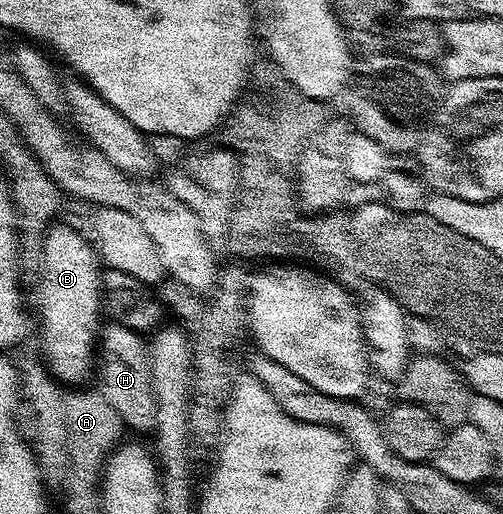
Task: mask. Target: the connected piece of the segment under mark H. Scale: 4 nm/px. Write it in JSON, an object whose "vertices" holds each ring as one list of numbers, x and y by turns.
{"vertices":[[110,323,101,330,98,342,98,392,108,405,116,410,123,424,142,433,153,432,156,426,157,403,153,393,151,361,145,338,117,323]]}

